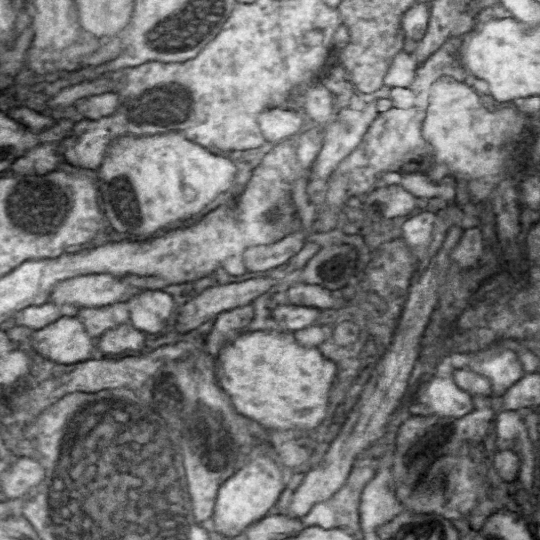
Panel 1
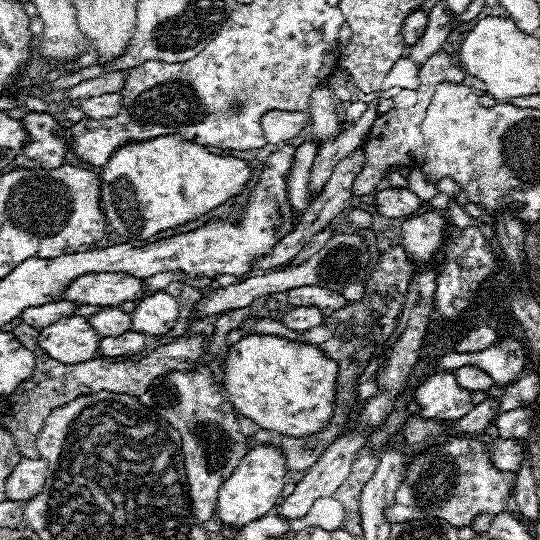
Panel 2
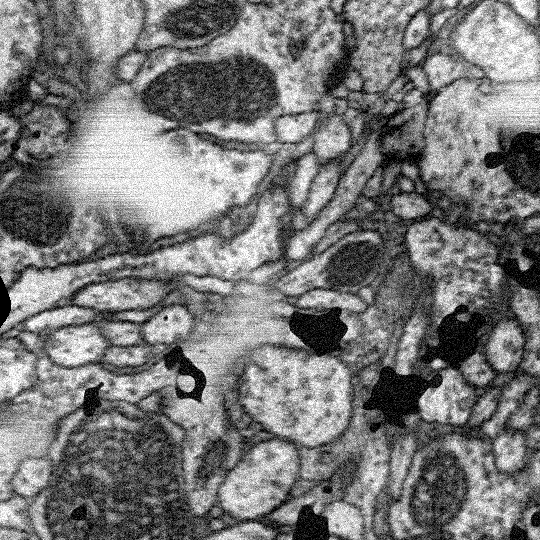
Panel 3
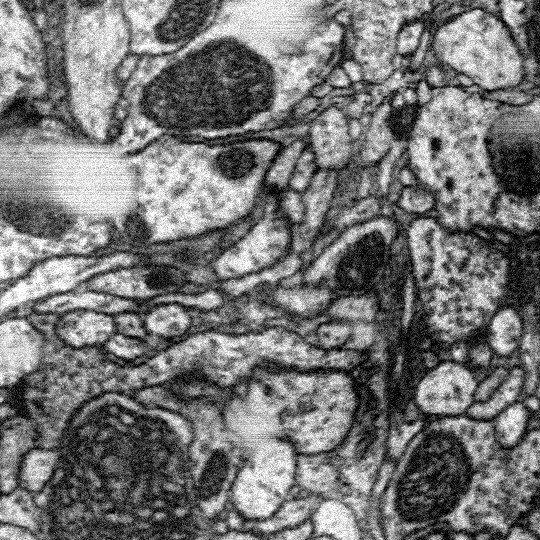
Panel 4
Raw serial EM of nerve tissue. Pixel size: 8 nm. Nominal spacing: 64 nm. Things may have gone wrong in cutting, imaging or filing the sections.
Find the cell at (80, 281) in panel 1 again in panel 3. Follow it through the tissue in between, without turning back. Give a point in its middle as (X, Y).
(125, 295)

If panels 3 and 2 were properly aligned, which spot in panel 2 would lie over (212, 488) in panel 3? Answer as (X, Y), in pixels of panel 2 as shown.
(217, 491)

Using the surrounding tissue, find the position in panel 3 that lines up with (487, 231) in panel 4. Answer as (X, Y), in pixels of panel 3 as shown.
(494, 232)

